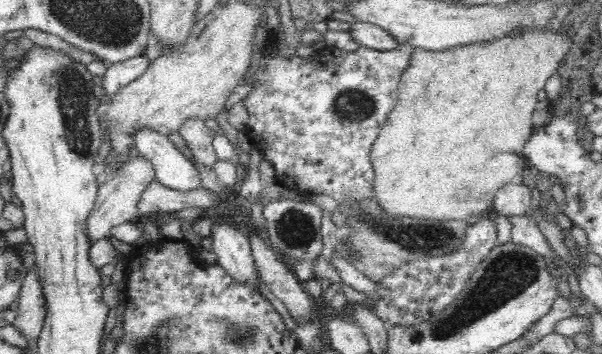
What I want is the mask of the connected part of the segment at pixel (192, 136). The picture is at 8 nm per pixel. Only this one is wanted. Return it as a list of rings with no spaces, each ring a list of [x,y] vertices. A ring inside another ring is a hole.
[[[188,117],[180,126],[179,134],[186,141],[195,161],[212,168],[217,159],[213,136],[205,121],[200,117]]]

